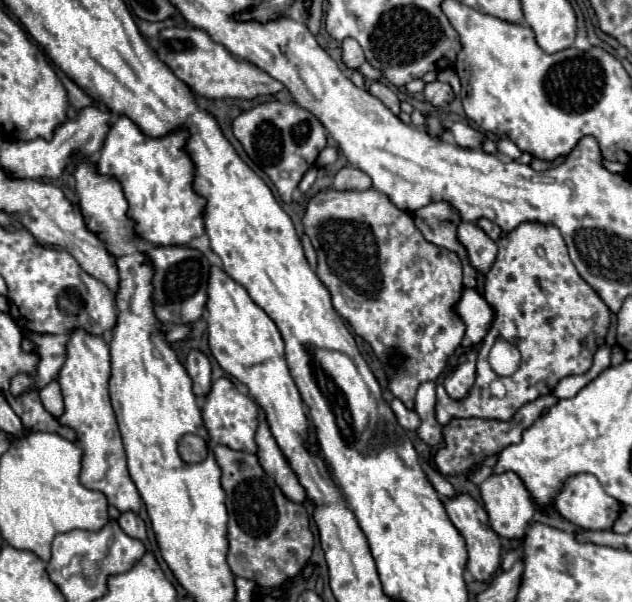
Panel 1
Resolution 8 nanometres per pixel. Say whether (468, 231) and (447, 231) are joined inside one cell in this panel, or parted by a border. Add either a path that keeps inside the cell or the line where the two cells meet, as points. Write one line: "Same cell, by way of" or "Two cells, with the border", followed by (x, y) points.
Two cells, with the border (462, 221), (458, 227), (458, 237), (461, 244), (467, 249), (471, 264), (477, 269), (478, 286), (476, 288)

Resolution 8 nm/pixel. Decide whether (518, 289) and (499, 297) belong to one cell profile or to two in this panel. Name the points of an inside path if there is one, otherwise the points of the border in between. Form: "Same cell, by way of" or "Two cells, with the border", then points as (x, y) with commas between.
Same cell, by way of (499, 302)

